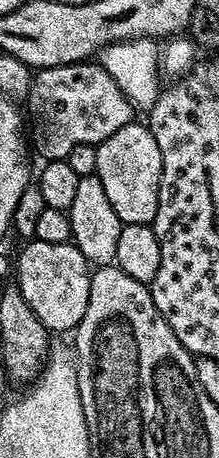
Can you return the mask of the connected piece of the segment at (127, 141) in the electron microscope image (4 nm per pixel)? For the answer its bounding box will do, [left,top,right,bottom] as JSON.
[95,120,163,225]

